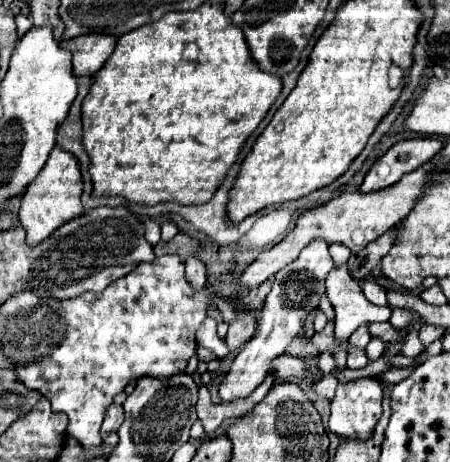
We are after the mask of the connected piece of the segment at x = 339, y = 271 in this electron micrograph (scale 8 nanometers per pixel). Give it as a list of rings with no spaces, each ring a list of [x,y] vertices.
[[[348,264],[332,268],[326,278],[326,296],[336,312],[336,338],[348,340],[362,324],[388,322],[392,310],[374,306],[362,292],[360,284],[348,272]]]

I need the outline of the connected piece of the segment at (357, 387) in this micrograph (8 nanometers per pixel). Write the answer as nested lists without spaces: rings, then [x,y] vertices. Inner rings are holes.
[[[358,378],[342,382],[332,398],[332,414],[328,420],[330,432],[344,438],[368,438],[382,416],[382,384],[378,378]]]

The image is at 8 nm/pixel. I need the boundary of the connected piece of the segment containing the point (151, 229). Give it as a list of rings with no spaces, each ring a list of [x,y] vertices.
[[[148,220],[148,222],[144,224],[144,228],[146,228],[146,240],[148,240],[152,246],[158,244],[158,242],[160,242],[160,226],[158,226],[156,222]]]

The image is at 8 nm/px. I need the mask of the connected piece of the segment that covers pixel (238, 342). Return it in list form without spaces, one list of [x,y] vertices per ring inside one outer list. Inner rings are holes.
[[[240,312],[238,318],[230,324],[228,334],[224,338],[230,352],[236,352],[236,348],[242,348],[246,344],[246,340],[250,340],[250,336],[254,336],[254,330],[256,330],[256,318],[248,312]]]

